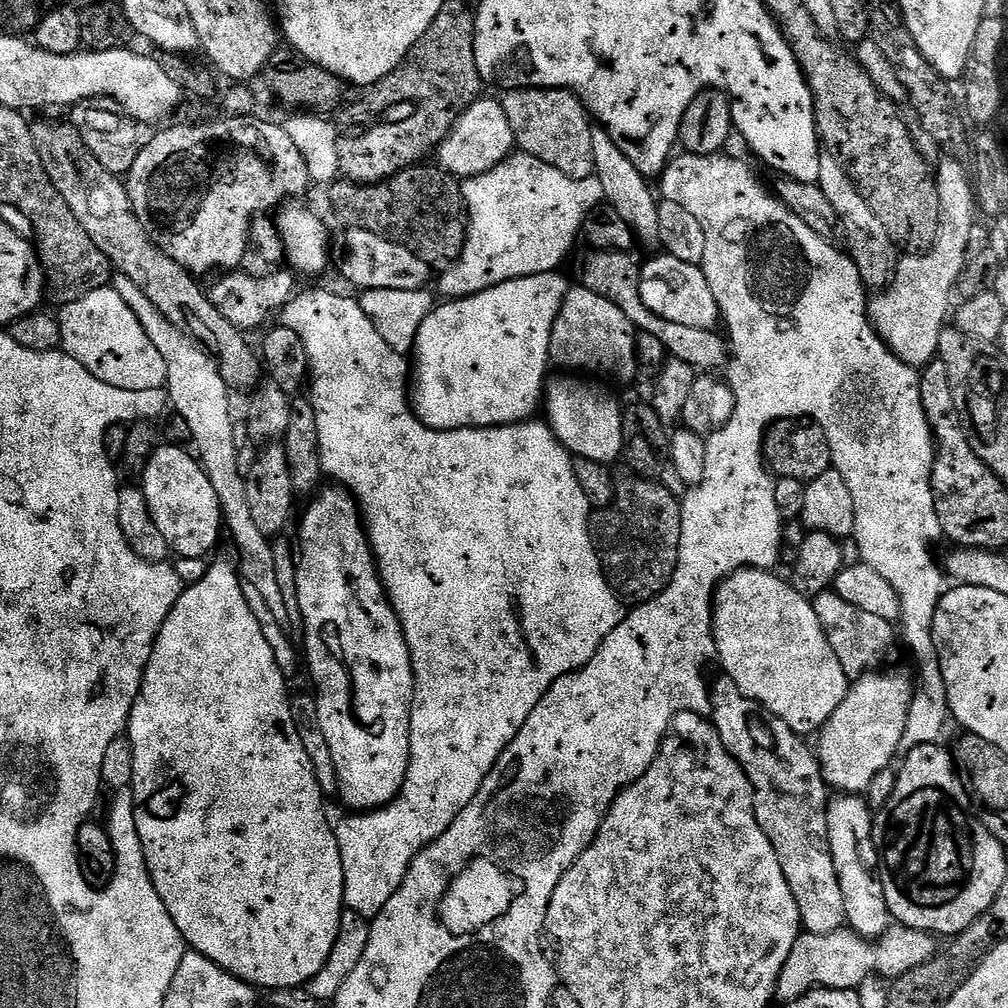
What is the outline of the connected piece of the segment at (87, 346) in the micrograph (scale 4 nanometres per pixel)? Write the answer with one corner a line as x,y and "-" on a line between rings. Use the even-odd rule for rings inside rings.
110,284
94,289
76,299
73,303
63,305
57,313
60,326
61,351
94,374
99,381
122,390
154,390
165,383
165,363
162,356
152,348
149,338
141,328
133,309
127,307
122,296

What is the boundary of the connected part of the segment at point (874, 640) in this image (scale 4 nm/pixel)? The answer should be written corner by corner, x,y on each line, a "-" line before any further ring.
834,590
818,594
814,598
814,607
818,622
822,622
822,630
849,678
859,678
881,667
880,659
892,648
893,621
866,614
866,610
852,606

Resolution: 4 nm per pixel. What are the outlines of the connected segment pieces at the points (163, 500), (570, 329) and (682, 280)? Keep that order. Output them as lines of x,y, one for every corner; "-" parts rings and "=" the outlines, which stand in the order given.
168,444
157,447
148,459
142,475
144,497
150,506
158,530
166,538
169,549
188,560
204,556
222,536
222,517
218,494
210,486
210,478
204,473
199,459
191,451
183,452
180,448
=
576,286
569,291
559,314
556,315
548,359
555,367
557,364
560,370
567,370
572,374
609,376
612,380
635,381
638,376
637,335
637,329
633,328
626,314
622,314
622,310
614,306
614,302
=
661,254
638,268
638,290
646,310
666,318
666,322
678,322
678,326
698,326
715,329
721,323
714,292
704,277
701,265
688,265
669,254

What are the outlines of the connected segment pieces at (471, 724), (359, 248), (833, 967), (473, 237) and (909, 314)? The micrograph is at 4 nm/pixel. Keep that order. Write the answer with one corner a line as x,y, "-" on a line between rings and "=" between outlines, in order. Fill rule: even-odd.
300,290
293,295
285,308
280,309
278,313
278,324
279,327
294,330
294,334
298,334
298,338
302,338
302,342
306,346
308,370
310,373
310,388
312,384
310,399
314,406
314,414
318,418
318,446
320,447
320,466
323,475
325,477
333,476
333,478
336,479
333,481
339,482
352,493
352,498
356,501
360,509
360,515
366,521
366,535
372,545
376,571
380,573
380,583
384,585
384,591
388,593
388,600
392,603
393,610
396,611
396,617
400,619
400,625
406,638
406,646
410,650
410,658
412,659
414,686
412,687
412,709
410,710
410,750
408,751
408,772
404,776
404,783
401,784
400,790
396,793
395,798
393,798
389,804
384,805
383,808
373,808
359,814
348,814
345,820
335,821
334,824
334,831
338,838
338,850
342,854
345,909
371,918
380,913
382,906
386,906
386,902
390,902
390,898
394,898
394,894
402,886
402,882
406,878
406,874
410,870
410,866
414,862
416,855
428,844
433,844
433,842
452,825
454,818
458,818
460,811
475,798
478,794
478,790
482,786
482,782
488,777
492,767
496,765
496,760
508,749
510,741
522,730
526,718
530,718
534,706
538,706
538,702
544,697
546,690
550,690
550,686
559,676
577,672
579,668
585,668
587,666
590,662
590,658
594,658
598,646
602,646
604,639
624,621
626,608
623,608
625,605
622,603
621,597
616,595
616,591
609,586
608,579
604,577
604,568
600,564
600,556
596,552
595,544
592,543
590,517
594,509
592,505
589,504
586,494
582,494
582,486
578,486
578,478
574,474
574,466
572,465
574,457
572,453
561,444
560,439
552,433
552,429
548,427
547,423
540,422
540,424
536,424
537,422
525,422
522,424
503,424
497,428
459,428
453,432
439,432
433,428
426,427
426,425
416,417
416,413
413,412
410,403
409,361
405,359
405,357
399,356
397,352
388,345
386,338
382,338
382,334
378,334
378,330
374,330
374,322
370,322
370,318
366,318
359,299
353,298
353,300
351,300
348,296
334,296
330,292
303,292
303,290
=
348,228
344,236
344,249
340,252
340,272
344,280
364,292
370,290
410,290
427,285
429,265
423,264
406,246
390,242
370,230
=
903,926
889,927
888,931
877,936
874,942
865,940
864,937
851,930
841,930
830,934
810,934
801,931
798,942
794,942
794,950
790,950
790,958
786,958
786,966
782,966
782,974
776,983
775,999
781,1000
781,1002
797,1000
815,988
837,988
838,990
851,988
856,990
861,987
859,984
863,980
870,979
875,972
880,976
888,976
887,978
901,976
926,962
930,962
930,958
935,956
937,951
937,937
932,936
929,932
=
521,151
507,156
486,174
467,177
460,189
468,203
468,237
450,275
456,284
472,284
472,292
481,292
523,276
557,271
561,267
559,264
571,254
576,240
578,244
588,211
605,203
602,182
598,182
594,174
575,180
562,174
562,170
554,170
554,166
546,166
546,162
=
947,158
941,159
939,163
935,165
934,175
936,177
936,185
938,186
938,206
940,207
940,213
938,214
938,234
936,235
935,242
932,244
931,248
923,254
904,254
897,259
896,262
896,274
893,276
892,281
888,284
888,287
883,289
879,294
873,295
871,297
868,306
868,319
872,321
873,328
876,329
876,333
884,339
885,344
888,345
888,349
895,354
898,359
904,364
910,365
914,369
921,369
924,365
928,364
930,361
937,359
938,356
938,338
942,334
942,330
946,326
947,318
950,316
950,308
948,312
948,303
952,300
952,291
955,293
958,288
958,281
960,275
964,273
964,268
968,265
968,248
972,245
972,238
974,235
974,229
977,227
976,216
978,217
978,205
976,203
976,194
974,191
973,181
970,179
969,171
959,164
956,160
947,160

